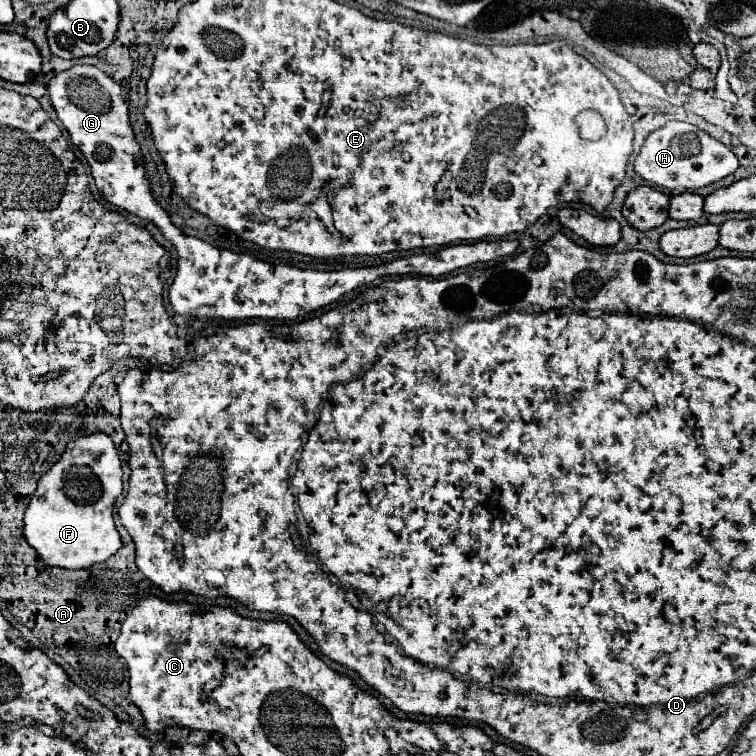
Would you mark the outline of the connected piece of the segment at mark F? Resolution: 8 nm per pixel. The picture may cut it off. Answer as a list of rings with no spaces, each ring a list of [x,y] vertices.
[[[92,433],[68,443],[60,461],[38,481],[38,489],[26,507],[24,537],[36,551],[38,559],[50,567],[64,569],[90,569],[94,563],[110,559],[120,547],[120,535],[116,531],[112,509],[122,493],[122,461],[106,433]]]

